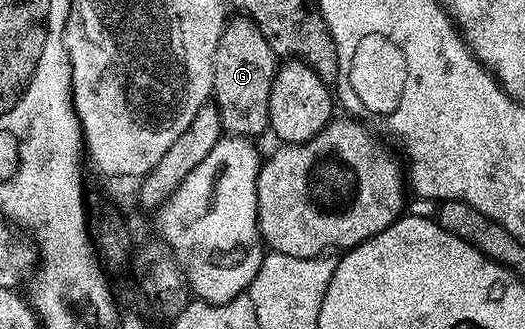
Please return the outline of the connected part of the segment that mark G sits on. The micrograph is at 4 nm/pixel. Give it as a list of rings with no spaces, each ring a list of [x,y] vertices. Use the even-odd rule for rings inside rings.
[[[232,16],[225,21],[224,31],[218,40],[218,48],[214,48],[214,76],[212,77],[212,98],[214,105],[218,108],[218,116],[220,117],[220,125],[229,135],[232,136],[253,136],[252,134],[260,134],[263,130],[269,129],[268,124],[268,96],[272,87],[273,76],[278,69],[278,55],[272,51],[270,44],[266,40],[266,36],[262,36],[262,32],[256,27],[256,23],[247,16]]]

